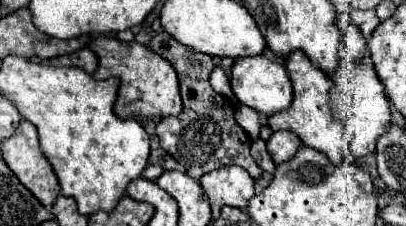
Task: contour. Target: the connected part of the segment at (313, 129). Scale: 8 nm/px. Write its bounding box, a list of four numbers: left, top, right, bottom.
[268,51,346,165]

